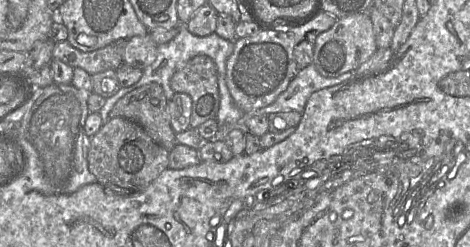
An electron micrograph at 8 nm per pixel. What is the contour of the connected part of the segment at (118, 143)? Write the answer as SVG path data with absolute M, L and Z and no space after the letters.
M109 118L90 138L88 168L105 188L141 192L169 165L169 152L155 143L145 130L124 118Z

